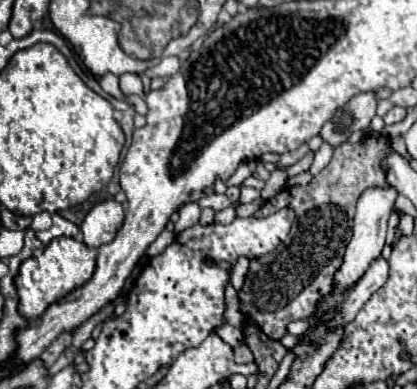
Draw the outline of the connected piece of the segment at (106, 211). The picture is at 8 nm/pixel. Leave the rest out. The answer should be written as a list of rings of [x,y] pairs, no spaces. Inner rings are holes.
[[[101,201],[97,203],[81,223],[83,241],[89,247],[101,247],[117,235],[123,225],[123,207],[117,201]]]

